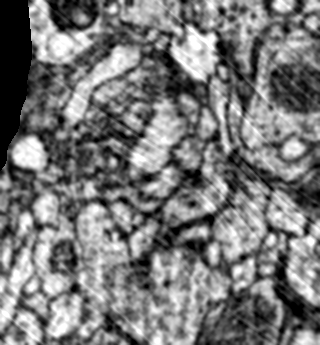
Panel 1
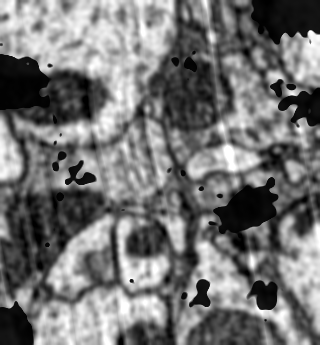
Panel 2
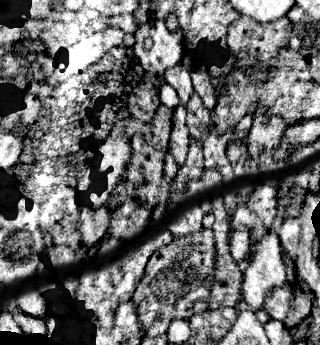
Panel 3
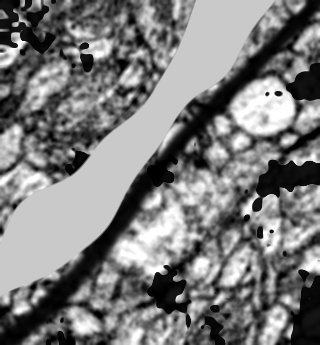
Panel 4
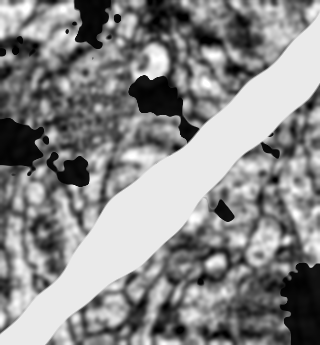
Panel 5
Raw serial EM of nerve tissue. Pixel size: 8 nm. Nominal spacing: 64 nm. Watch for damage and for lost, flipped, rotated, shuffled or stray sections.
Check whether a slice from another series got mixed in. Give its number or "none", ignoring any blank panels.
2

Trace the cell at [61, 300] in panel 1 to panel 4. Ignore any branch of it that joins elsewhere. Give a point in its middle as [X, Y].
[81, 318]

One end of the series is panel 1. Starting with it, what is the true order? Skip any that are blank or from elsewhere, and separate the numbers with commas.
1, 3, 5, 4

